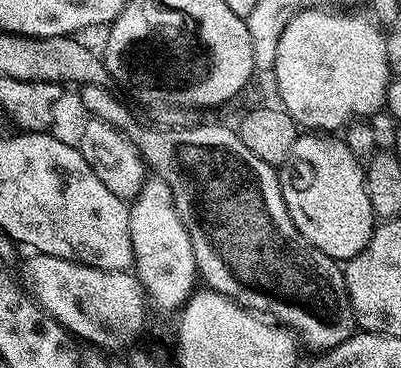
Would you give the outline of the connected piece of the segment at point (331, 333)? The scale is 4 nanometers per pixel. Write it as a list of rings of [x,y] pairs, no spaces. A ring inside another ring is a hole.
[[[105,85],[81,86],[80,94],[83,107],[91,118],[102,120],[104,123],[111,124],[112,127],[118,128],[120,132],[126,133],[127,136],[130,137],[132,144],[138,148],[145,164],[149,166],[153,172],[154,169],[158,172],[155,173],[157,180],[168,183],[168,187],[172,191],[172,199],[176,203],[176,211],[180,215],[180,219],[192,239],[192,255],[196,255],[198,275],[204,282],[205,288],[216,290],[220,295],[232,299],[238,305],[243,305],[245,309],[250,310],[252,313],[259,314],[269,319],[271,322],[285,325],[305,348],[307,345],[310,349],[318,349],[314,351],[329,351],[335,349],[337,345],[353,337],[356,332],[356,322],[354,319],[354,308],[350,305],[350,296],[346,290],[346,274],[343,266],[339,264],[339,262],[332,260],[328,255],[324,255],[324,251],[312,247],[312,243],[308,243],[308,239],[304,239],[304,235],[300,235],[300,231],[296,227],[296,223],[292,223],[292,219],[288,215],[288,207],[284,203],[284,195],[282,194],[280,183],[278,182],[279,170],[273,165],[264,163],[264,159],[252,155],[252,151],[248,151],[248,147],[244,147],[244,143],[238,138],[237,132],[235,132],[231,126],[230,129],[226,125],[194,125],[191,129],[178,129],[182,127],[170,127],[170,130],[145,129],[144,126],[138,125],[137,119],[130,114],[129,107],[131,108],[131,106],[129,104],[126,104],[127,106],[122,105],[123,98],[119,96],[117,92],[114,92],[114,94],[109,93],[110,91],[111,90]]]

